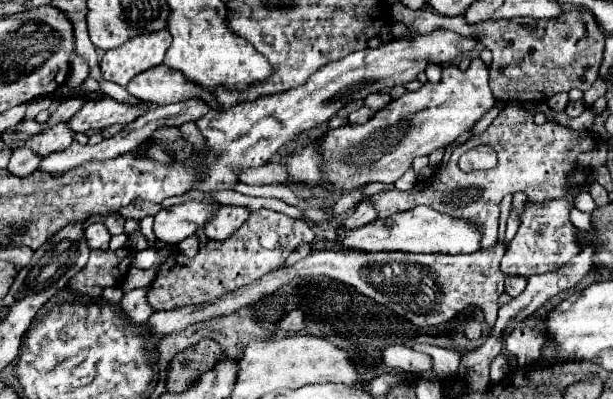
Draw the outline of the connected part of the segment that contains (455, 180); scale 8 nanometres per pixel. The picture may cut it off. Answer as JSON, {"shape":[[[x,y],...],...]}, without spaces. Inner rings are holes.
{"shape":[[[509,101],[483,135],[453,149],[447,167],[443,167],[437,175],[417,181],[415,187],[409,191],[393,189],[377,193],[371,197],[371,201],[379,217],[389,217],[397,211],[409,211],[417,205],[427,205],[435,211],[459,219],[473,219],[473,223],[481,223],[481,249],[489,249],[495,245],[495,223],[499,221],[499,203],[505,195],[525,193],[529,203],[561,199],[569,193],[569,177],[587,171],[587,167],[579,165],[577,157],[581,153],[593,151],[595,147],[597,141],[591,137],[589,131],[575,131],[555,121],[547,121],[539,127],[533,123],[531,111],[527,111],[517,101]],[[477,145],[491,145],[497,151],[497,167],[487,171],[463,173],[457,167],[457,159]]]}

